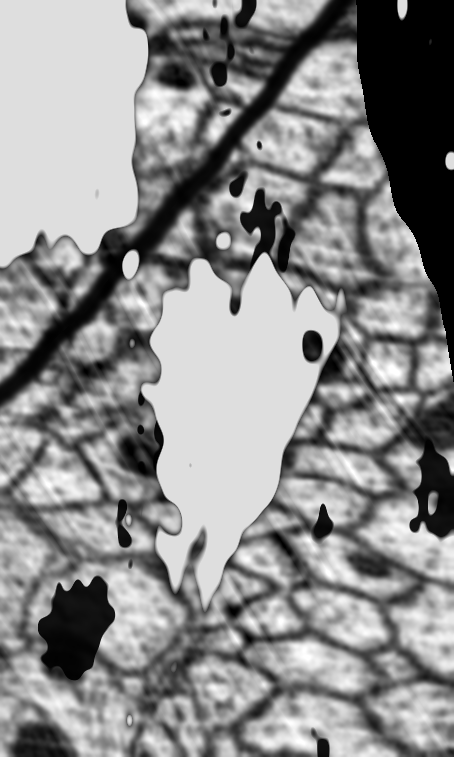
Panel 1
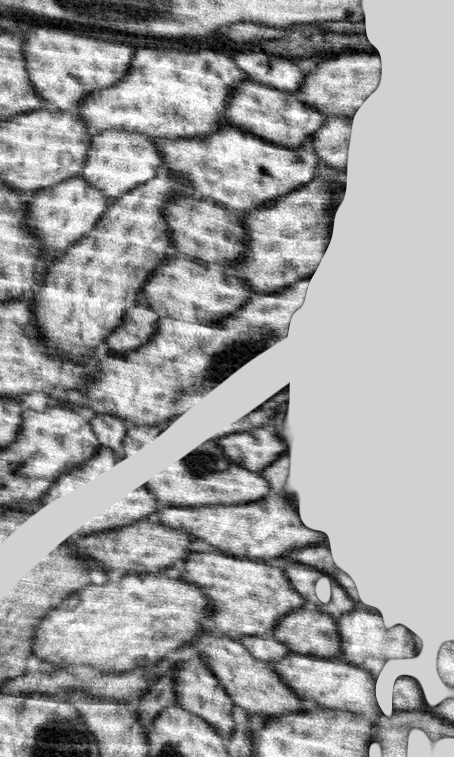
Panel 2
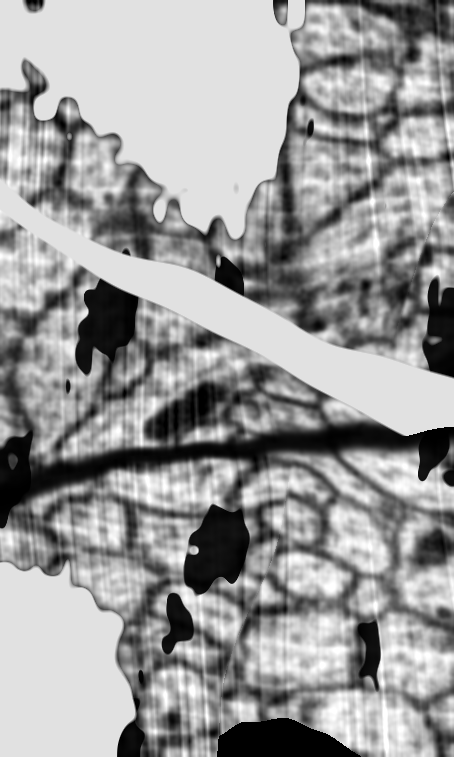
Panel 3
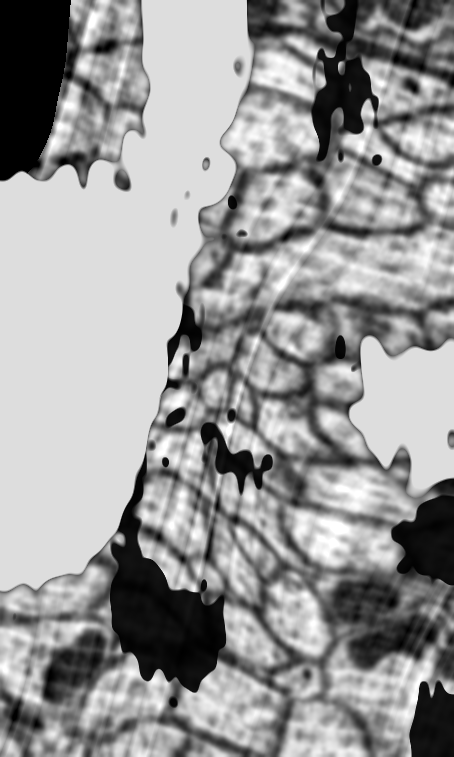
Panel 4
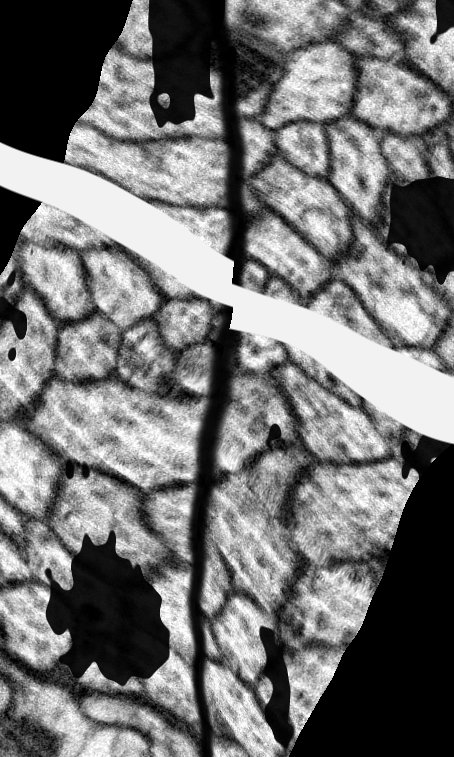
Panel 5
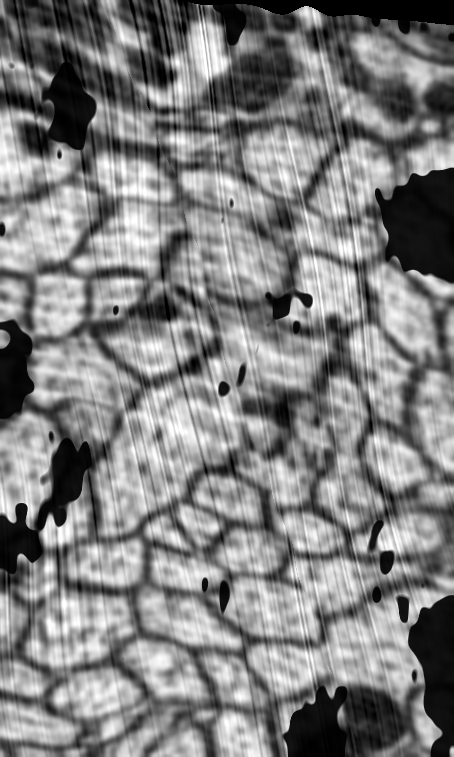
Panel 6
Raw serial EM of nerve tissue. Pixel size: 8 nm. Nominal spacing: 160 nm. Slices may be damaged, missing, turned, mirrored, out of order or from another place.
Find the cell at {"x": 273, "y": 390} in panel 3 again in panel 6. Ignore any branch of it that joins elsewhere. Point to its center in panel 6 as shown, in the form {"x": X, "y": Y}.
{"x": 258, "y": 435}

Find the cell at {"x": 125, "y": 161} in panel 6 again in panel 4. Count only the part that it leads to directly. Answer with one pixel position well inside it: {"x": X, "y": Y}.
{"x": 268, "y": 65}

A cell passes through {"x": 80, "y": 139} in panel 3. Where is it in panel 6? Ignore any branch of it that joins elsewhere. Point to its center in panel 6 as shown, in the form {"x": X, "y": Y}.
{"x": 62, "y": 305}

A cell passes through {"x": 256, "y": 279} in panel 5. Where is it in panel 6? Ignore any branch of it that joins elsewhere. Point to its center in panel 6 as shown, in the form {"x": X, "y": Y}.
{"x": 204, "y": 527}

